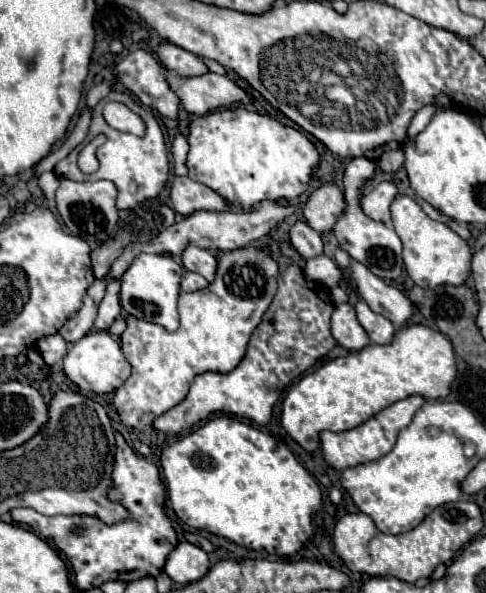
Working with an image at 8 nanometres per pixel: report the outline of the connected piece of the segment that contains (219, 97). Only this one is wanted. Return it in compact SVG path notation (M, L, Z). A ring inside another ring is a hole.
M169 72L165 80L169 88L177 94L181 108L195 116L203 116L215 108L231 106L233 102L251 102L249 94L245 94L235 82L231 82L227 76L219 76L213 72L191 78L175 76L173 72Z

